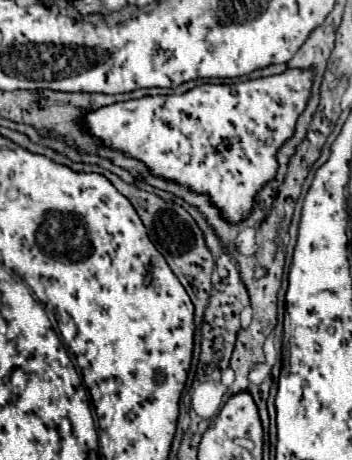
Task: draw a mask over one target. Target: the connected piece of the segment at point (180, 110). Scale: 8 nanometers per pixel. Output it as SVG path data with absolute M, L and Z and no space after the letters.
M289 68L281 74L253 80L257 82L253 86L249 82L251 80L239 84L203 84L177 96L143 96L137 100L115 102L85 112L83 130L97 138L105 148L119 150L125 156L143 162L153 176L209 196L225 222L239 224L251 216L255 196L277 174L277 152L293 136L297 118L307 106L313 86L313 68Z

